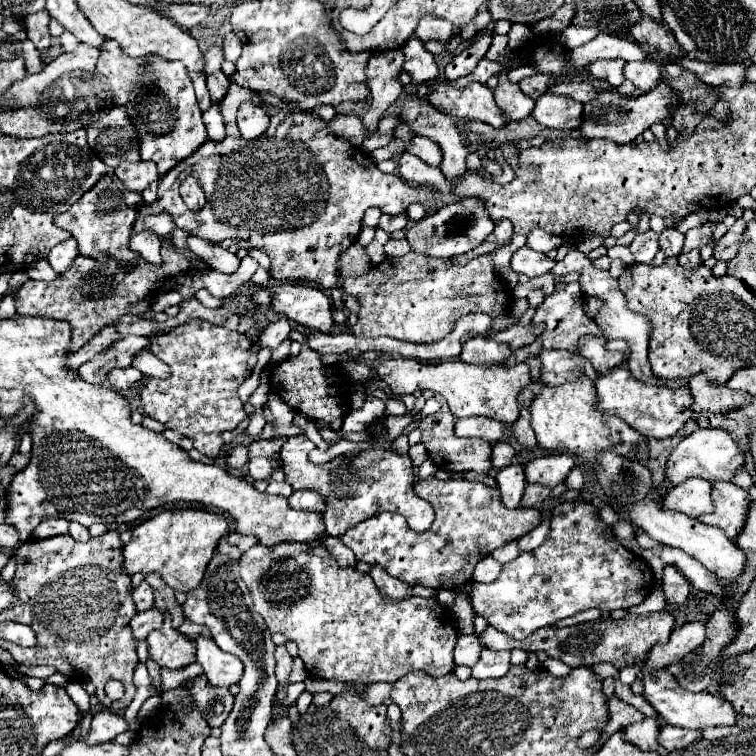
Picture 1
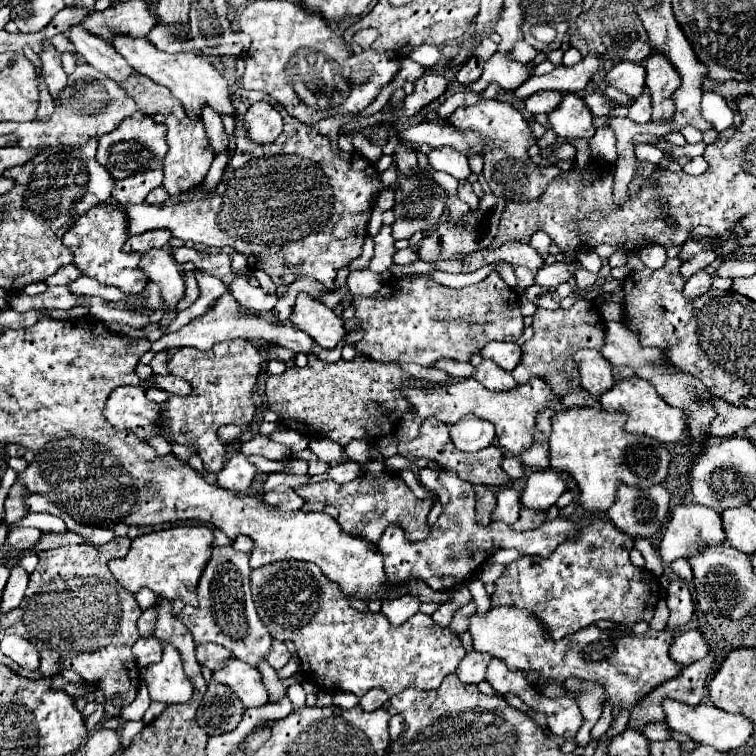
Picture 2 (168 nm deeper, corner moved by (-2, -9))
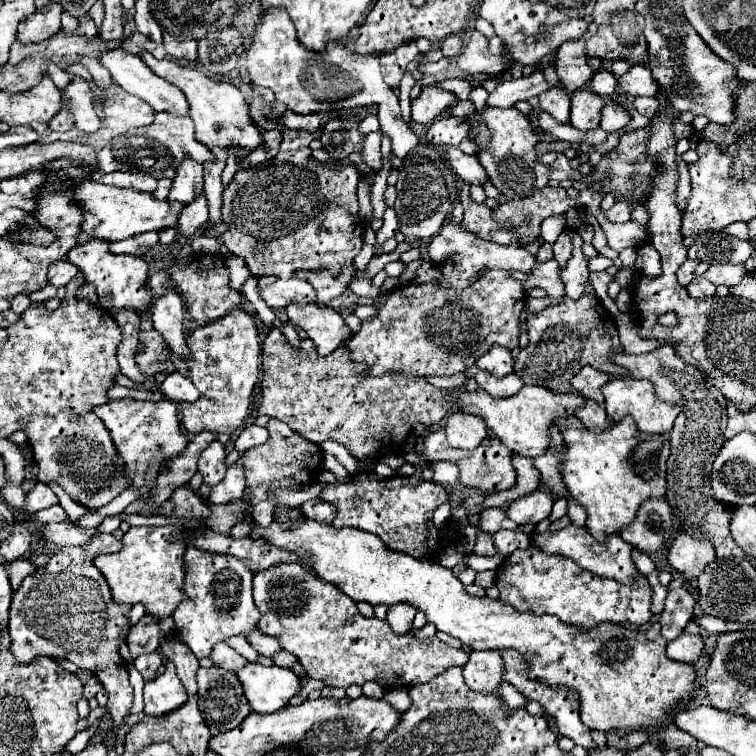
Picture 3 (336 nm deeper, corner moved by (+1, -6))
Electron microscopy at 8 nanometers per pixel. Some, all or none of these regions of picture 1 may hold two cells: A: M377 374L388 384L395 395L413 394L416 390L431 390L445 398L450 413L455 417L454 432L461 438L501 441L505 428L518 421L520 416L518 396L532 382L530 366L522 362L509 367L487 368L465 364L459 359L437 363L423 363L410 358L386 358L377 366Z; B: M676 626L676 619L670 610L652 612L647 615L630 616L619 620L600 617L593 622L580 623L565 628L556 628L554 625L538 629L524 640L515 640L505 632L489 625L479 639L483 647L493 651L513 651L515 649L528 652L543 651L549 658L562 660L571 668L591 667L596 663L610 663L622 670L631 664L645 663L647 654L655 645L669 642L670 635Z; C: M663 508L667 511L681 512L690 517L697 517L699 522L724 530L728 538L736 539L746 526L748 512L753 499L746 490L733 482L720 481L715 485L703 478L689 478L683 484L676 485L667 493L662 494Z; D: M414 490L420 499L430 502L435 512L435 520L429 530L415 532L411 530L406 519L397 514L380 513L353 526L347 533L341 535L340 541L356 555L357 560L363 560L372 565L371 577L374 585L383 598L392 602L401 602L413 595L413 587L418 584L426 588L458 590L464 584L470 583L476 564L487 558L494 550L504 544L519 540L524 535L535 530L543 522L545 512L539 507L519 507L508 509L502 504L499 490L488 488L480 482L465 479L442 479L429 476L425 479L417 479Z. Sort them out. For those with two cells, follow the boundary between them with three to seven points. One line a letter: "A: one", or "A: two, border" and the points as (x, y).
A: two, border (455, 419), (469, 415), (486, 415), (501, 421), (507, 426)
B: one
C: two, border (713, 485), (710, 494), (711, 500), (714, 503), (713, 511), (696, 516)
D: two, border (372, 565), (378, 564), (389, 574), (406, 581), (412, 587)

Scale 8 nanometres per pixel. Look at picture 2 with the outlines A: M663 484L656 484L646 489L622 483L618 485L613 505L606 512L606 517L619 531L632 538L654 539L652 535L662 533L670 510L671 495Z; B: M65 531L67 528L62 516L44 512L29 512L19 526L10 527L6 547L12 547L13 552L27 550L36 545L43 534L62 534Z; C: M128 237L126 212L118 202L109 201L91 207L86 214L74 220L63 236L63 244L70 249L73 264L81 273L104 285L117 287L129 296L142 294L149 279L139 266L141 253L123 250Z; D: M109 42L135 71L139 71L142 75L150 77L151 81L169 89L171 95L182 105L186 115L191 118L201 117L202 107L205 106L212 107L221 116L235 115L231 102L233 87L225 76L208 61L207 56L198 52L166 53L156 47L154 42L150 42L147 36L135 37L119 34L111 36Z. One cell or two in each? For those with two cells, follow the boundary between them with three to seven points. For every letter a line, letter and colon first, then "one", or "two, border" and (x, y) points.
A: one
B: two, border (19, 525), (22, 527), (36, 527), (43, 533)
C: one
D: one

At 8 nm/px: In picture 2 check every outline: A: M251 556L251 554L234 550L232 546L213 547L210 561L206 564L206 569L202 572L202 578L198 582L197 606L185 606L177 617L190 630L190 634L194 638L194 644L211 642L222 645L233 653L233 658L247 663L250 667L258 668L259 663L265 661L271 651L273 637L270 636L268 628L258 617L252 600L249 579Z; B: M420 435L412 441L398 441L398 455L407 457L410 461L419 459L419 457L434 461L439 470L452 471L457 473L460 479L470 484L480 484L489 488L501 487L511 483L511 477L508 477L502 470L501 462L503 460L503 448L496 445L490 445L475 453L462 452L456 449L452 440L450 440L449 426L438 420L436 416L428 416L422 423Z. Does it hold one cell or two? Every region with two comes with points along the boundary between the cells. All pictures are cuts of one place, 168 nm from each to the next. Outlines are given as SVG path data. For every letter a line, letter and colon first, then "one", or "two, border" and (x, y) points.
A: one
B: one

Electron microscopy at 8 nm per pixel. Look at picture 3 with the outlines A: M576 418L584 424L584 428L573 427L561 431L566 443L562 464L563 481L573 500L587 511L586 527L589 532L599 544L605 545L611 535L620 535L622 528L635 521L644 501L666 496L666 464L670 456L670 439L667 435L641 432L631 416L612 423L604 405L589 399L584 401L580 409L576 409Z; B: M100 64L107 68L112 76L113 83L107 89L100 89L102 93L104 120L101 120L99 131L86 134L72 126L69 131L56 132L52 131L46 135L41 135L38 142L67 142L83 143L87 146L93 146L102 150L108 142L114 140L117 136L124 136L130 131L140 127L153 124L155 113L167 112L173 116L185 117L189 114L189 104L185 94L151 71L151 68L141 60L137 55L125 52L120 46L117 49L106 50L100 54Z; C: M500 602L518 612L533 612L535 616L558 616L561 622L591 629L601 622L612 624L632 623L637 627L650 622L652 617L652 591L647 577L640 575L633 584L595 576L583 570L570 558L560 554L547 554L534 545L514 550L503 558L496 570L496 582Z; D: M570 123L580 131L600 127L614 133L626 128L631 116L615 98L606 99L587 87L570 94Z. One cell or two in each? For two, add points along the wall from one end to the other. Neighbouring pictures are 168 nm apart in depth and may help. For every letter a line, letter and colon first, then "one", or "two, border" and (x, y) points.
A: two, border (612, 425), (598, 432), (585, 427)
B: two, border (114, 83), (117, 83), (129, 93), (145, 101), (156, 112)
C: one
D: two, border (606, 99), (599, 117), (600, 126)

